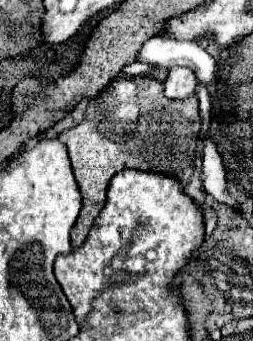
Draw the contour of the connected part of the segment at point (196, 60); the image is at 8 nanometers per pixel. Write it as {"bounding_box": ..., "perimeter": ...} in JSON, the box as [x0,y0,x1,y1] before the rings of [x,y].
{"bounding_box":[138,37,216,97],"perimeter":[[[152,37],[144,43],[138,61],[156,65],[158,69],[172,69],[174,65],[190,67],[198,81],[208,87],[210,97],[216,91],[216,59],[196,41],[178,41],[170,37]]]}

